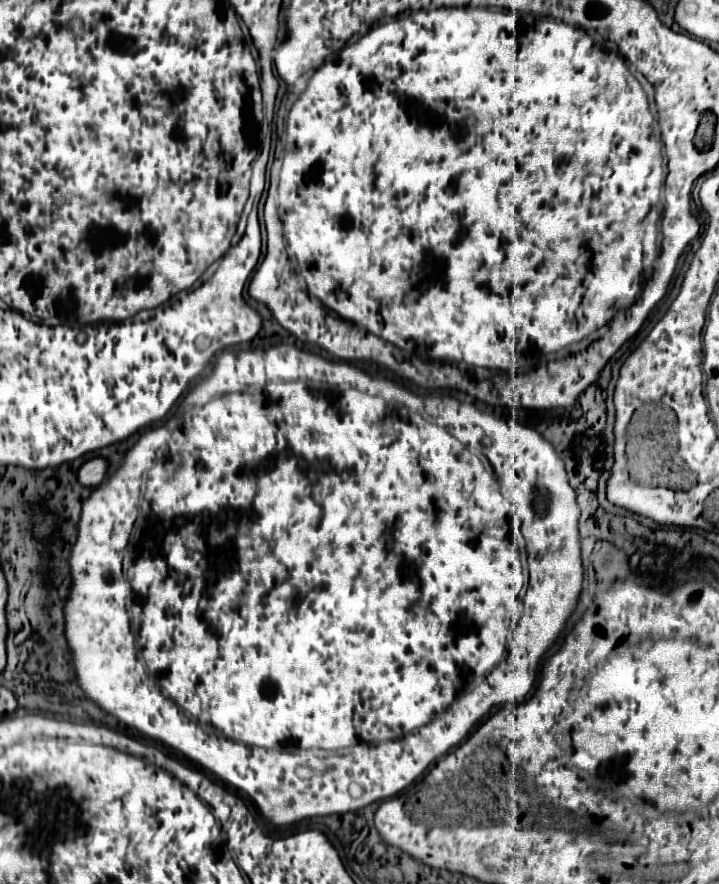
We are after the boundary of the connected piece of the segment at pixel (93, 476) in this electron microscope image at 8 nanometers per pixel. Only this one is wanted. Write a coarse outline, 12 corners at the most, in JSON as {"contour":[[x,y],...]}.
{"contour":[[92,458],[78,470],[78,482],[98,486],[106,476],[106,460]]}

